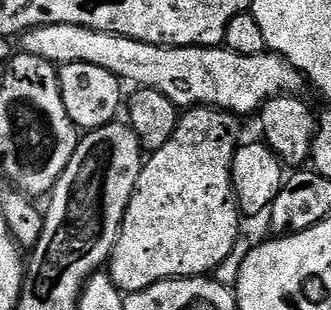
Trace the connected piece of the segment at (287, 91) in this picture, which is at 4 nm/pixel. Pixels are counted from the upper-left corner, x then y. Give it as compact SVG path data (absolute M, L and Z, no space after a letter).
M44 24L38 28L26 28L19 37L21 52L35 54L35 58L43 58L54 66L71 62L87 62L87 66L100 66L102 70L111 70L126 85L137 88L159 90L163 98L171 98L178 109L217 108L220 112L231 112L238 118L260 113L265 103L277 96L291 96L300 93L303 77L295 66L282 56L268 50L244 56L235 54L224 46L216 48L168 48L166 44L139 42L135 38L127 38L119 34L111 34L103 30L91 30L87 26L71 26L70 24Z

